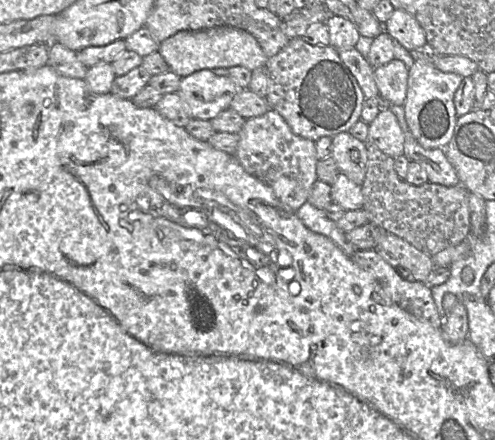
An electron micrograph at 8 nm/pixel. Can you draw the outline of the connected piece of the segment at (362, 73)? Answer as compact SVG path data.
M355 48L348 50L337 50L339 57L356 78L365 99L380 100L379 91L374 78L374 69L366 57Z

